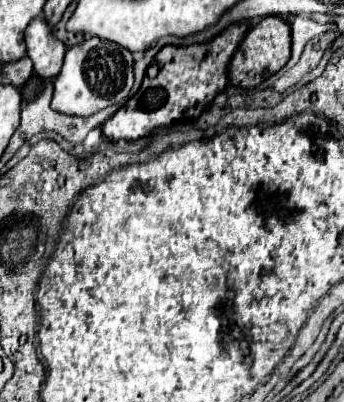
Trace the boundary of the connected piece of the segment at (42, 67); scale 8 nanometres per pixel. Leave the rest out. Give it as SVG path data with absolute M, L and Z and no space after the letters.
M43 17L33 19L25 29L27 57L33 61L33 69L39 77L51 79L61 71L65 45L51 33Z

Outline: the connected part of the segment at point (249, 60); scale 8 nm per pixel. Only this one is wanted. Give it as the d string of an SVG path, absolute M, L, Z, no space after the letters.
M269 15L255 23L247 37L241 41L239 49L235 51L231 65L229 65L229 81L243 89L253 89L261 85L269 75L277 73L291 57L291 27L283 17Z

